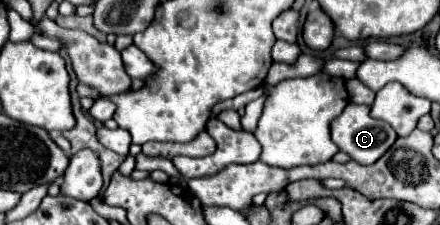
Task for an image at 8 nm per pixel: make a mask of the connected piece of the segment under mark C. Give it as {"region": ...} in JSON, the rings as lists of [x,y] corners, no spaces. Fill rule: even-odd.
{"region":[[[348,103],[348,107],[342,111],[342,115],[338,115],[332,121],[330,135],[332,135],[332,141],[340,147],[340,151],[348,153],[354,161],[358,161],[362,165],[376,163],[376,159],[380,159],[396,141],[396,131],[388,123],[384,123],[380,119],[372,119],[370,107],[356,105],[356,103]]]}

